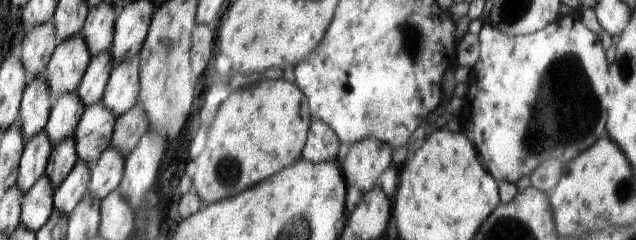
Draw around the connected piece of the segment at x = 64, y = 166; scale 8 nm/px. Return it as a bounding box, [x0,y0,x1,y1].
[47,138,80,188]

